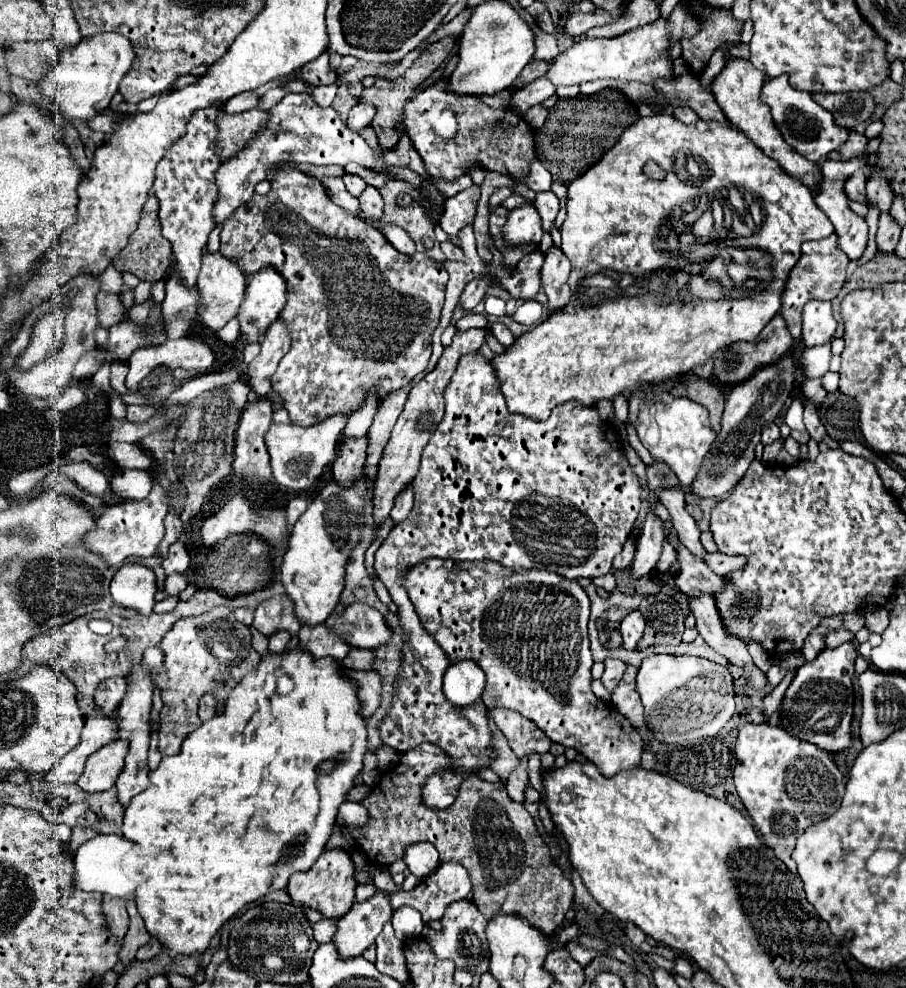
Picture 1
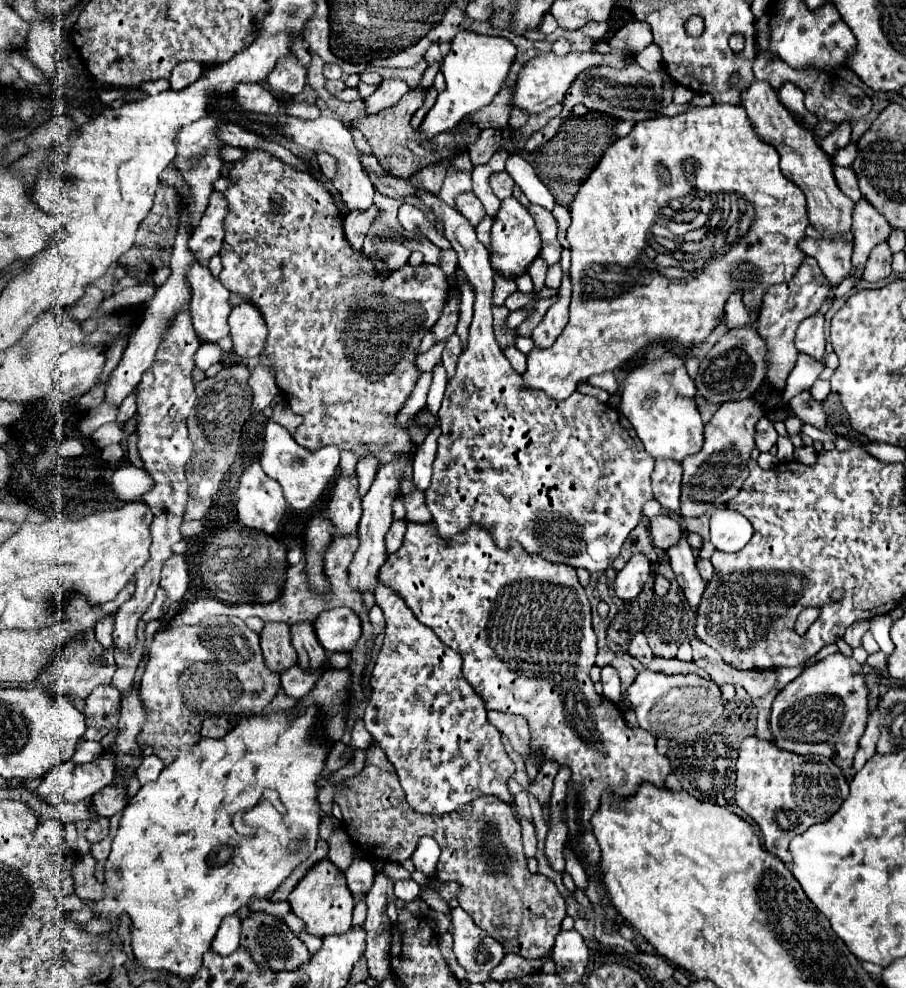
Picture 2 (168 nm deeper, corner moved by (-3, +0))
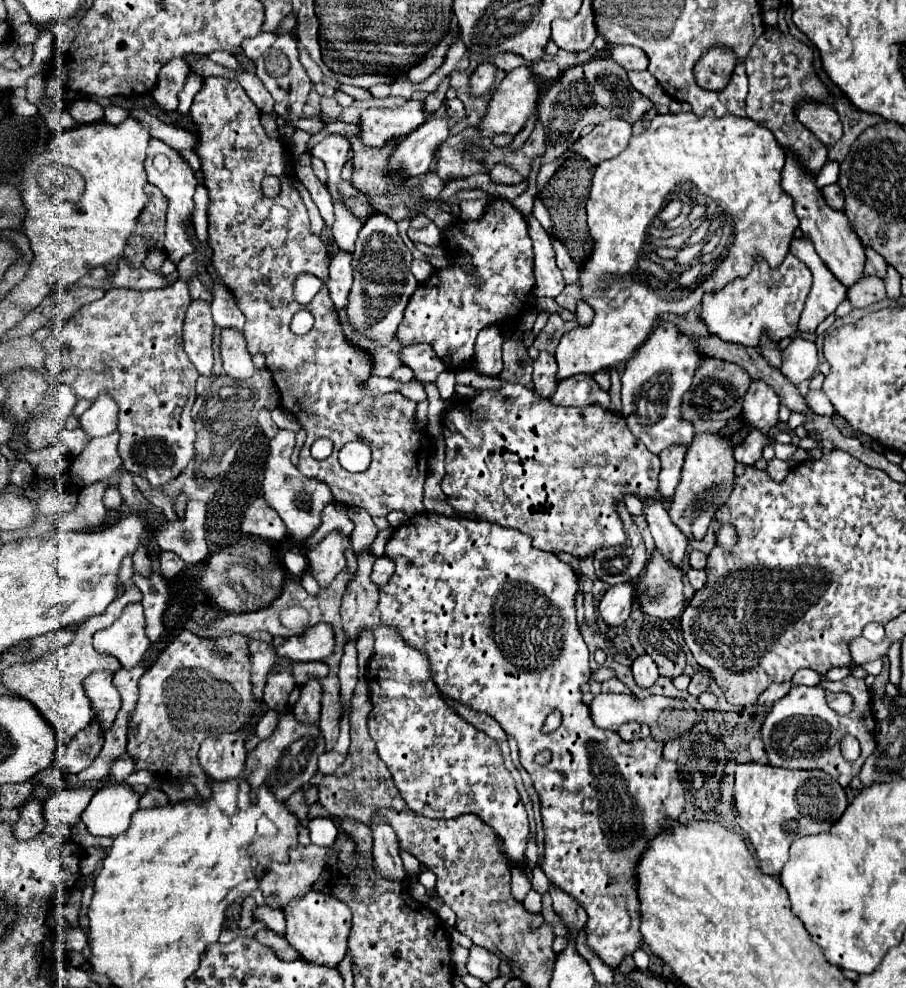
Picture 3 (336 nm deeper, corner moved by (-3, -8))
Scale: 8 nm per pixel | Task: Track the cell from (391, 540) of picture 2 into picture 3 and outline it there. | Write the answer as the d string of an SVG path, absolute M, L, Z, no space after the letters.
M382 555L374 561L372 581L376 581L376 587L384 587L384 583L392 577L392 573L394 573L394 561L388 559L386 555Z

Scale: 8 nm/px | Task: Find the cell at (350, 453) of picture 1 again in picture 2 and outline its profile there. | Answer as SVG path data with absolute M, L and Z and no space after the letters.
M338 475L334 495L328 503L328 517L336 525L336 537L352 533L362 515L362 497L358 491L358 475Z

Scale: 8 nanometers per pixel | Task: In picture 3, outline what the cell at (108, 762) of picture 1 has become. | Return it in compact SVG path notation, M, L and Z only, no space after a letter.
M100 785L94 787L76 787L76 789L64 789L54 793L50 799L44 801L42 815L48 825L76 825L82 811L88 807L92 795L96 793Z

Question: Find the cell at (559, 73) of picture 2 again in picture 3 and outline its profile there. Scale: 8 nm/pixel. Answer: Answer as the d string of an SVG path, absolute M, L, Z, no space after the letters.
M528 67L512 69L490 95L486 113L484 113L484 117L478 125L480 137L494 137L494 135L500 135L500 133L516 135L524 127L528 115L536 113L538 97L540 97L540 83L534 81L534 75L530 73L530 69Z

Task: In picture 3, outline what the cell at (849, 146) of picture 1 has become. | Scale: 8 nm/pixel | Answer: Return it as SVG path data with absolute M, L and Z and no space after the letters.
M800 105L796 119L806 125L824 145L832 145L842 137L842 123L830 105Z

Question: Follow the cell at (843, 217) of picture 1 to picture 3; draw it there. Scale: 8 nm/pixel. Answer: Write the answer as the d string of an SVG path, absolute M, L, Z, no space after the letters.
M794 239L790 251L808 265L814 275L814 285L810 289L808 301L804 305L798 331L814 333L816 327L836 311L836 307L846 299L846 287L832 275L824 261L814 253L814 247L808 239Z

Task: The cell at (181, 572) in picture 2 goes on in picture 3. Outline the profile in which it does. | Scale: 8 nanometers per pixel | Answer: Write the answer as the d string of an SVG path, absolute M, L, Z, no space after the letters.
M152 573L150 577L134 575L134 581L138 589L144 593L142 607L144 607L144 617L146 617L146 633L148 639L154 643L160 633L162 633L162 613L168 607L168 583L164 577Z

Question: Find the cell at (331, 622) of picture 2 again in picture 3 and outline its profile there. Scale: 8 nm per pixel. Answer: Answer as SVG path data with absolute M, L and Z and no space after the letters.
M318 623L300 635L288 637L276 647L276 655L290 661L322 661L332 655L334 637L326 623Z

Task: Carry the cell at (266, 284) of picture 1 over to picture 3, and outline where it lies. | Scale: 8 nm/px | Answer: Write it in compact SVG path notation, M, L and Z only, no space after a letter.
M222 329L220 357L226 375L232 379L248 379L256 371L252 363L252 355L246 349L246 341L236 329Z

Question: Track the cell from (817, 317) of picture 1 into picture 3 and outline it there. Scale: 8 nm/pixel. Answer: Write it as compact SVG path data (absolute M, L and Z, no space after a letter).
M794 337L788 347L782 351L780 373L792 383L798 385L814 375L818 369L818 353L814 341Z

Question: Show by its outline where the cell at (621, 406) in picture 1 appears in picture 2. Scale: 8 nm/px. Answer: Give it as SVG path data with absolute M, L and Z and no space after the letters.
M604 373L604 375L592 377L592 381L590 381L590 383L592 383L592 385L596 385L596 387L600 387L600 389L606 389L610 395L618 395L618 391L620 391L618 381L616 381L616 377L614 377L612 373Z

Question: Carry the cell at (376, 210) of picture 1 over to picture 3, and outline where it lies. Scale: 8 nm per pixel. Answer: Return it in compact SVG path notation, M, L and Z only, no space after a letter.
M340 251L338 255L334 255L330 263L330 275L328 275L326 287L330 291L330 297L332 297L332 303L338 315L346 307L348 291L352 285L352 265L350 263L352 263L352 253L346 253L346 251Z

